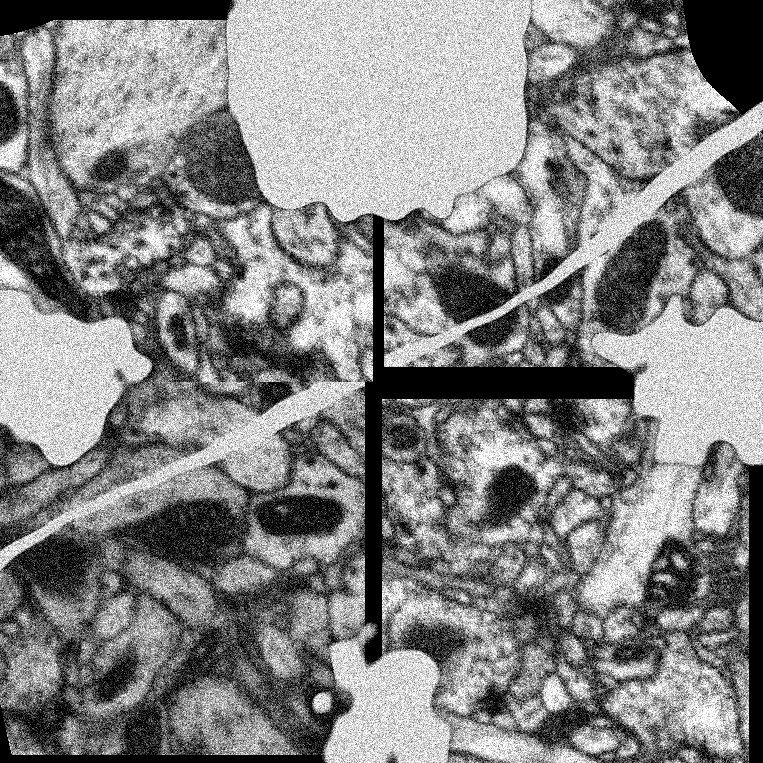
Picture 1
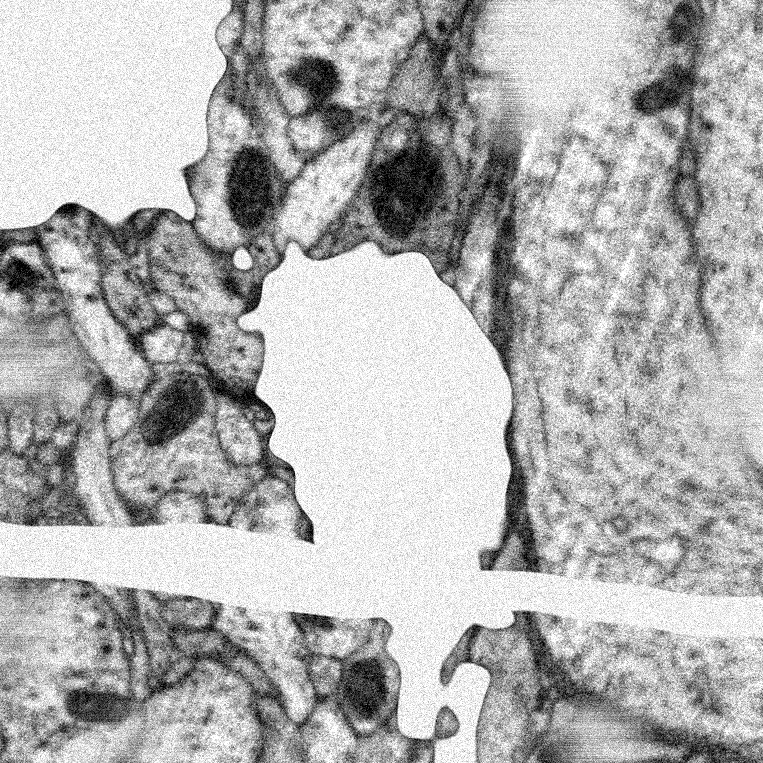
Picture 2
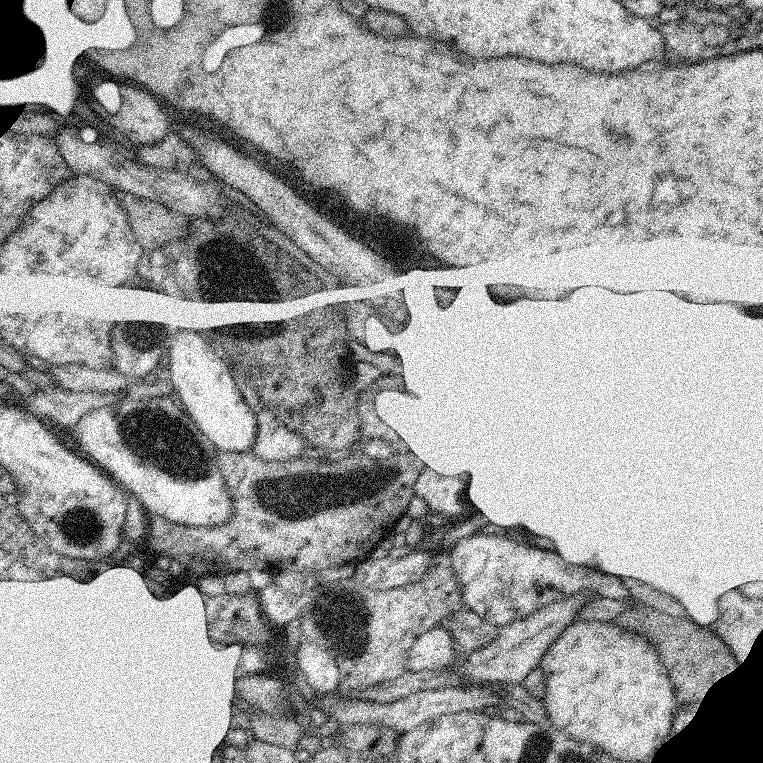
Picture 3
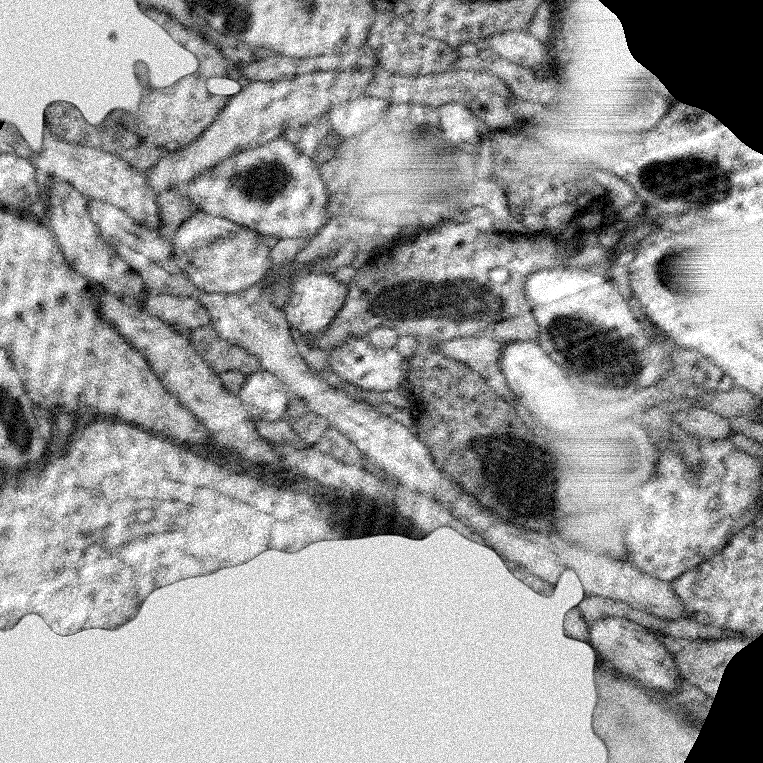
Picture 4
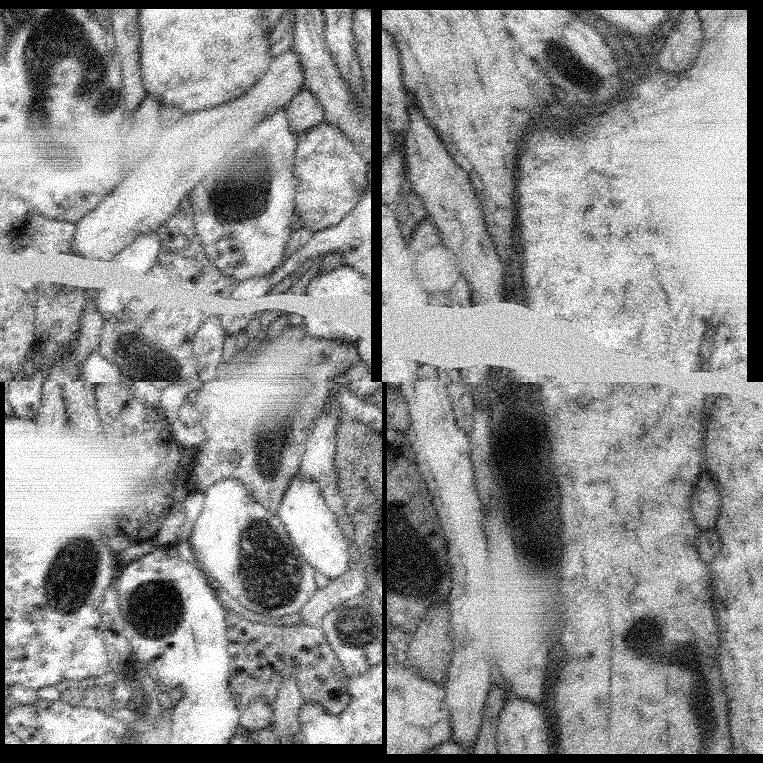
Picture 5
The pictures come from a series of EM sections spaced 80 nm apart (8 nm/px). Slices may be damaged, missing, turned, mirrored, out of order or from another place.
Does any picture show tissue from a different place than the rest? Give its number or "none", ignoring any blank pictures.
1

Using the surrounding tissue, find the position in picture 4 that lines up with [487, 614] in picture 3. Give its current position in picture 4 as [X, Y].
[283, 149]

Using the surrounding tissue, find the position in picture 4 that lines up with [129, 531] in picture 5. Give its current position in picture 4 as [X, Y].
[618, 213]

